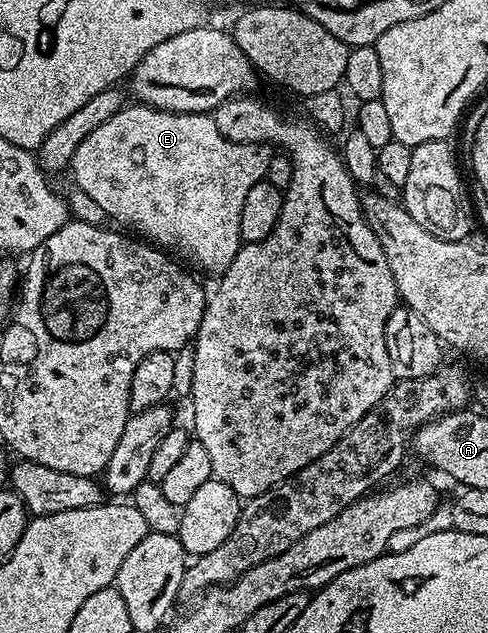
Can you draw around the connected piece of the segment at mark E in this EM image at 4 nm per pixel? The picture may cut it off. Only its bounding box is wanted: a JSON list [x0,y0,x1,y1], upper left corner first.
[70,103,273,275]

